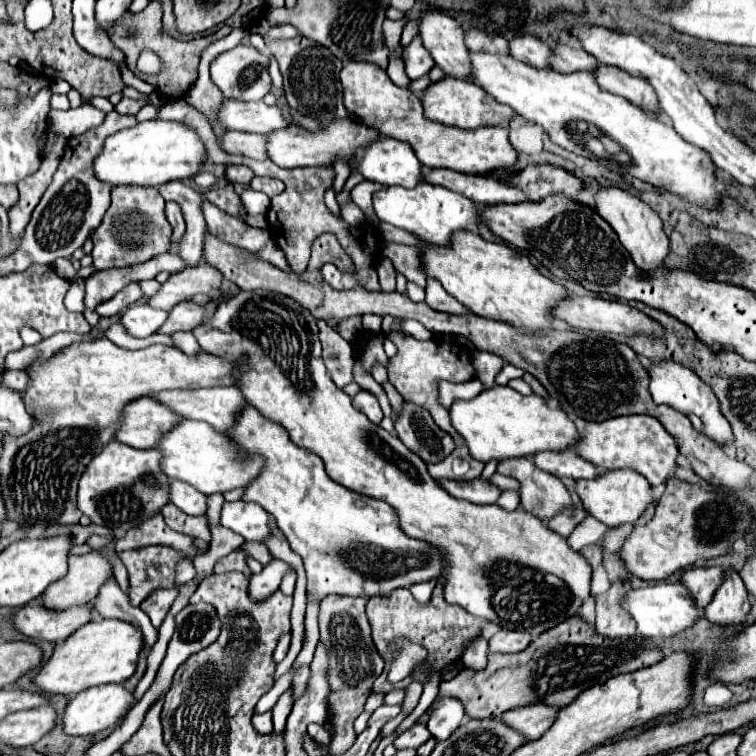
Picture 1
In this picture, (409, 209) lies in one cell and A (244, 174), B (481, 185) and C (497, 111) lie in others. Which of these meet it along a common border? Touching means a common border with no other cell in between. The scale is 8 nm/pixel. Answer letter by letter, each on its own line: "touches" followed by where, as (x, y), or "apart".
A: apart
B: touches (453, 191)
C: apart

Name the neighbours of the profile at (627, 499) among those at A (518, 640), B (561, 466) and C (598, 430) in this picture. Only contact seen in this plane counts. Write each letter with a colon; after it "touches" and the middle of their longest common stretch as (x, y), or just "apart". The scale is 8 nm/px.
A: apart
B: touches (588, 478)
C: touches (633, 471)

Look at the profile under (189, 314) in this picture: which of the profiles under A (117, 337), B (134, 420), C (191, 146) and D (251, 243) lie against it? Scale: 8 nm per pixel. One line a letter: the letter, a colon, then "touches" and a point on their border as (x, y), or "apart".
A: touches (163, 333)
B: apart
C: apart
D: apart

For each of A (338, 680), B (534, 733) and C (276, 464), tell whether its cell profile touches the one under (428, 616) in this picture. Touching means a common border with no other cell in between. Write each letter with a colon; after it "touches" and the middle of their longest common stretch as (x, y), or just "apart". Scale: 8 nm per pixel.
A: touches (370, 631)
B: apart
C: touches (388, 593)

